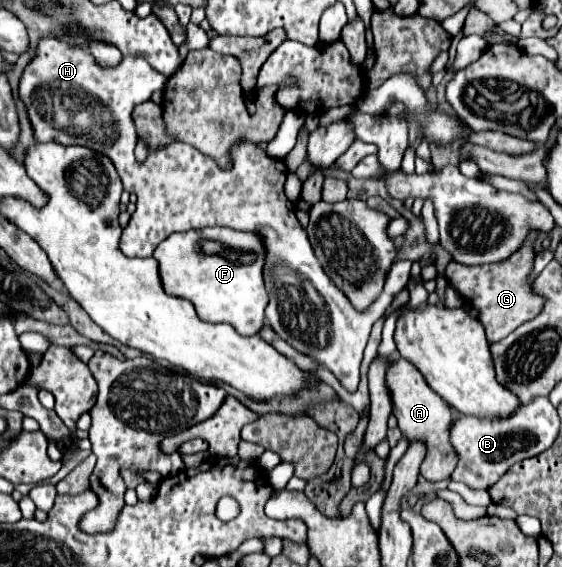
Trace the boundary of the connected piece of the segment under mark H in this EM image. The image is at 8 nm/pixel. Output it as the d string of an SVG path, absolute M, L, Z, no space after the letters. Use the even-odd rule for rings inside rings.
M59 31L59 33L47 33L39 39L35 55L27 63L19 79L19 99L27 107L27 117L31 121L35 141L39 143L59 141L63 145L77 143L111 157L123 181L125 191L131 191L137 195L137 209L131 215L131 221L123 229L123 237L121 237L121 251L127 257L151 257L155 247L161 241L165 241L171 233L189 231L189 229L219 225L219 227L229 227L235 231L251 231L251 233L261 235L263 245L267 249L267 265L263 267L263 279L265 279L265 289L269 295L269 305L265 309L265 317L269 325L281 339L285 339L299 353L305 353L309 357L313 355L313 359L317 359L331 373L335 373L341 385L353 393L359 385L359 365L363 361L363 351L365 351L371 327L383 315L383 311L393 301L393 297L407 285L411 277L411 261L395 263L389 271L389 281L385 281L385 287L381 295L375 299L375 303L365 311L357 311L351 305L351 301L345 297L345 293L331 281L331 277L327 277L327 273L323 271L323 265L315 257L313 247L307 239L307 233L301 227L299 219L295 217L295 205L291 205L283 193L287 167L281 159L269 157L263 149L259 149L251 141L237 141L229 149L231 169L221 169L213 161L213 157L203 155L191 145L171 143L155 153L149 153L147 161L139 165L133 153L137 145L137 137L135 137L135 125L131 121L131 111L135 109L135 105L147 101L153 95L153 91L165 89L165 85L167 85L167 77L163 77L163 73L147 65L147 61L143 61L141 57L123 57L117 67L101 67L97 65L93 55L87 51L83 37Z

